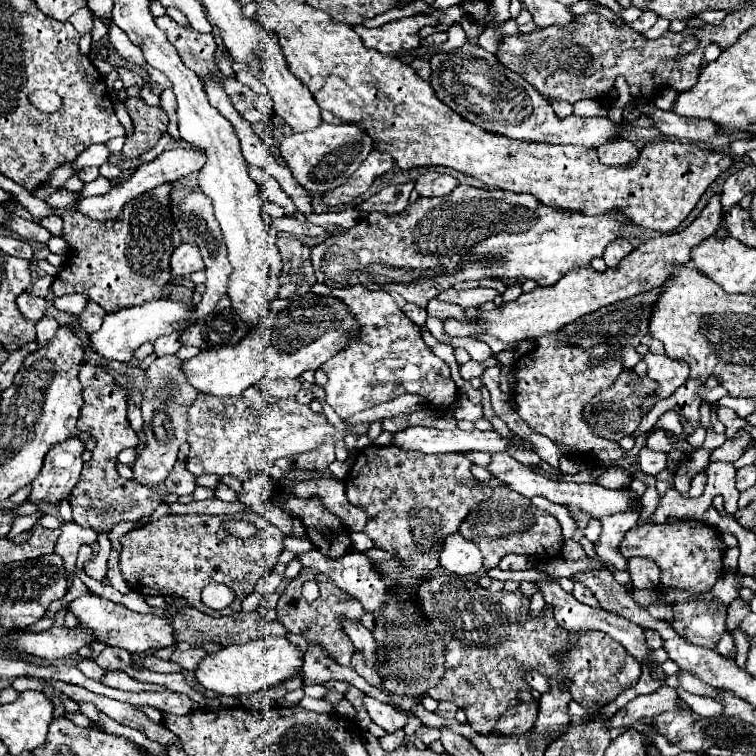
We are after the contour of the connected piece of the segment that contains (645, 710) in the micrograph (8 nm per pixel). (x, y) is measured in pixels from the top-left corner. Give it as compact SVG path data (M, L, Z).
M661 685L655 693L639 695L637 699L629 701L623 709L619 709L615 715L605 719L605 725L609 729L613 727L625 727L643 719L651 719L653 715L659 715L663 711L683 711L683 701L675 693L673 687Z

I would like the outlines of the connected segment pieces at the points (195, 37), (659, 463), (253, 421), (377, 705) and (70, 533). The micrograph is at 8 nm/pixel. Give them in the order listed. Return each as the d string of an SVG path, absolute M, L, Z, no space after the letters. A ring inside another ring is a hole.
M163 15L159 19L155 19L157 25L165 31L167 39L177 47L183 63L193 69L199 77L203 75L209 75L209 73L215 73L217 79L221 79L221 73L217 69L217 63L215 63L215 39L213 39L213 33L199 33L199 31L193 31L193 29L187 29L187 27L181 27L179 23L175 23L171 17Z
M641 449L639 451L639 465L641 471L647 475L657 475L667 467L667 455L659 453L659 451L649 451L649 449Z
M257 385L245 389L237 397L199 395L189 409L189 415L191 427L187 431L187 441L191 451L187 469L195 477L203 473L229 473L239 481L269 471L281 457L311 451L321 445L335 445L343 441L347 433L359 435L369 431L369 423L347 423L347 431L335 429L323 413L311 411L309 405L303 405L297 399L271 397Z
M365 695L365 697L363 697L363 707L367 709L369 717L371 717L379 727L383 727L387 733L393 733L393 731L405 727L405 723L407 723L407 717L405 717L403 713L395 711L395 709L389 707L389 705L383 705L383 703L377 701L375 697Z
M65 521L65 523L61 523L61 537L59 537L59 541L57 541L55 553L63 557L67 575L73 575L79 545L83 545L83 543L95 543L95 539L97 539L97 531L95 531L95 529L81 527L81 525L77 525L75 521Z

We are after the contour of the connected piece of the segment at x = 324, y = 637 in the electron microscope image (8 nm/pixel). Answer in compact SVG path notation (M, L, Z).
M285 597L279 599L277 603L277 621L281 621L281 625L291 631L291 633L301 633L307 637L307 641L311 643L319 643L325 647L325 651L341 665L349 665L351 657L353 657L353 643L349 639L349 635L343 631L341 621L343 619L353 619L353 621L361 621L361 617L365 615L361 603L355 597L349 597L349 601L337 601L337 597L331 599L319 599L317 603L307 603L307 601L299 601L299 603L285 603Z

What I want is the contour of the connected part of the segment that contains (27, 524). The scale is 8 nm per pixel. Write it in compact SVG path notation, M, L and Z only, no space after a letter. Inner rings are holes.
M36 511L31 515L22 516L15 519L11 531L7 535L8 538L12 538L32 527L36 524L39 519L42 517L42 513L40 511Z

